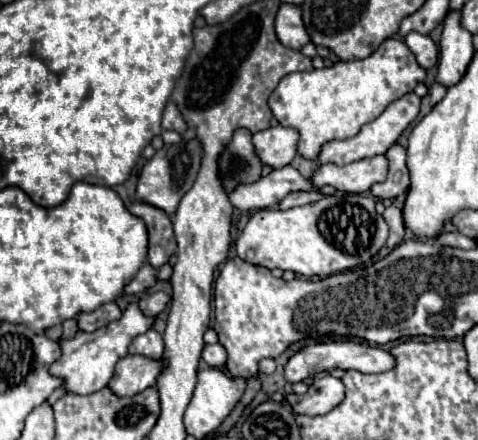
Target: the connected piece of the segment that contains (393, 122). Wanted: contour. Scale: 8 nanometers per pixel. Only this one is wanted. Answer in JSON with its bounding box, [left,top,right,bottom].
[318,92,420,166]

